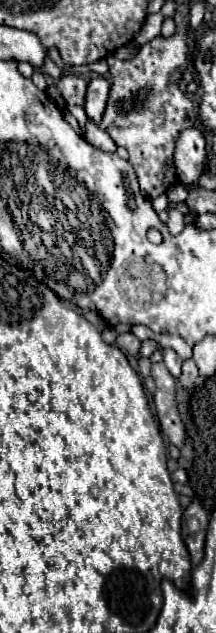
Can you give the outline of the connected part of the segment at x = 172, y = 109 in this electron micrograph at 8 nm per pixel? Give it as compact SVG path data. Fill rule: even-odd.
M180 33L170 39L156 37L144 43L130 61L122 61L116 55L110 55L106 61L112 75L112 89L104 121L98 127L106 131L118 147L128 151L140 191L144 197L156 199L176 181L172 153L178 135L196 123L192 101L176 87L186 65L186 37ZM156 113L164 113L164 117L156 117Z

